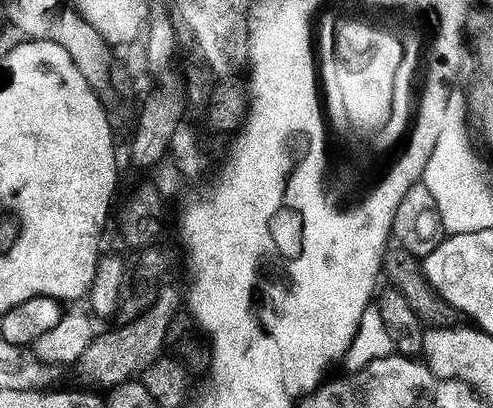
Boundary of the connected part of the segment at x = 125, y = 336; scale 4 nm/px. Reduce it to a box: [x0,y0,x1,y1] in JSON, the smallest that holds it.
[77,284,178,390]

